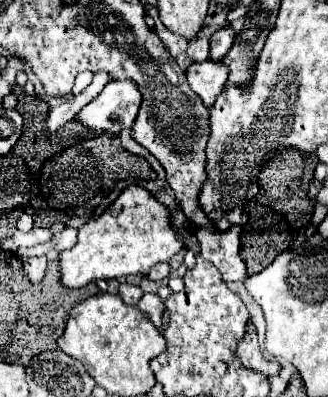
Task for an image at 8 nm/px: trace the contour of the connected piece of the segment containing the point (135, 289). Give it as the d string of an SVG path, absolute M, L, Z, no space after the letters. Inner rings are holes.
M122 283L120 285L120 297L126 305L136 305L138 299L142 297L142 289L138 285L130 285L130 283Z

